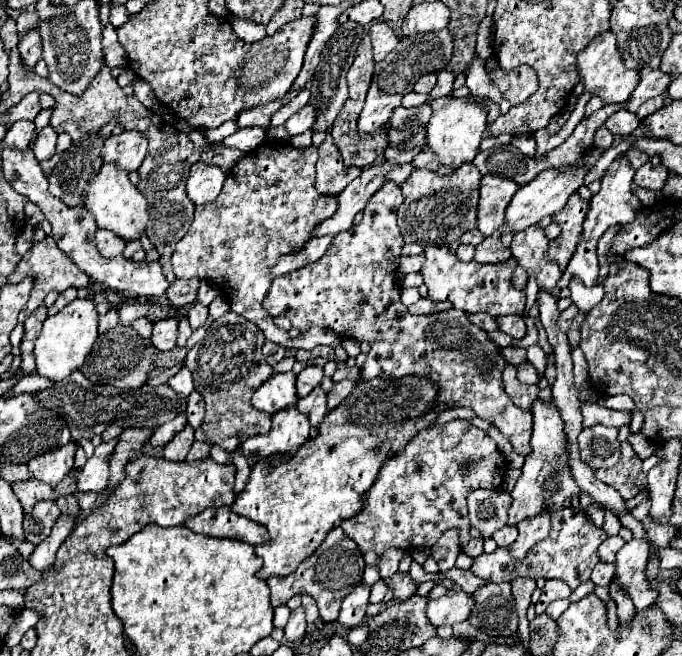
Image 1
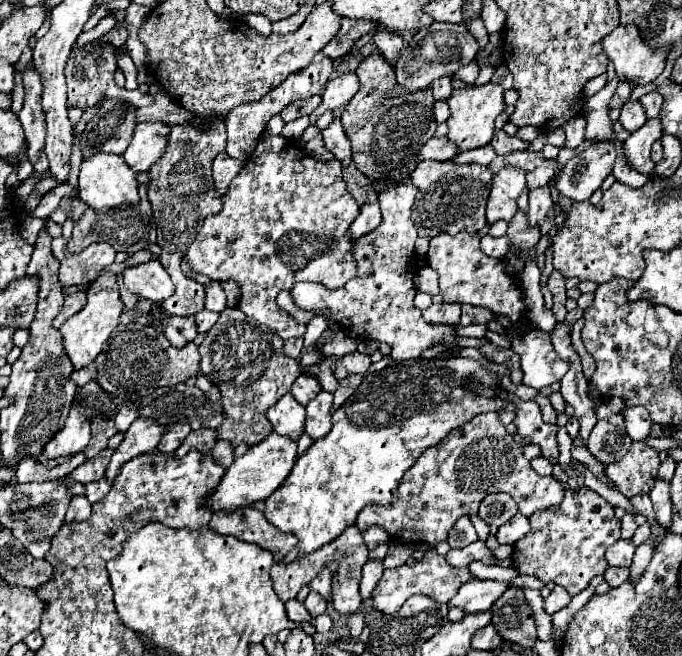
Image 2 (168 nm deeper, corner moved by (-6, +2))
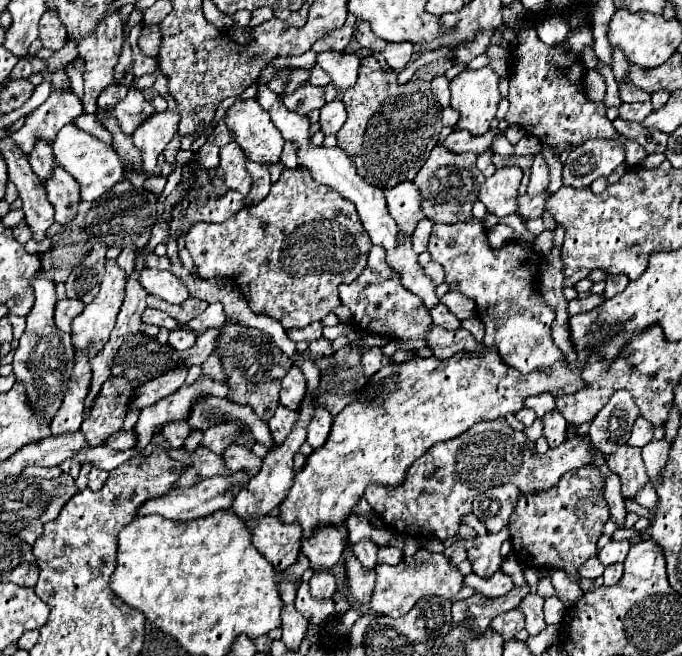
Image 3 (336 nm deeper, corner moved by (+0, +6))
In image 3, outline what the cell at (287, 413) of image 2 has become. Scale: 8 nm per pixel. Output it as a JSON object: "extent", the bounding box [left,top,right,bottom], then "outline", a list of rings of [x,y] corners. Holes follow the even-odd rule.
{"extent":[268,406,296,444],"outline":[[[278,406],[276,414],[270,418],[268,426],[270,426],[270,434],[272,434],[272,440],[276,444],[284,442],[284,438],[288,436],[288,430],[292,430],[292,422],[296,422],[296,410],[288,410],[284,406]]]}

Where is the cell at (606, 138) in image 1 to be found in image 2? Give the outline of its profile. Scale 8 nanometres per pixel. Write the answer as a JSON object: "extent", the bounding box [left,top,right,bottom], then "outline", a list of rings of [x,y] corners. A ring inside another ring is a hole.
{"extent":[554,142,616,202],"outline":[[[596,142],[586,152],[574,156],[554,180],[558,196],[566,196],[572,202],[582,202],[600,188],[602,180],[612,174],[616,160],[616,144]]]}

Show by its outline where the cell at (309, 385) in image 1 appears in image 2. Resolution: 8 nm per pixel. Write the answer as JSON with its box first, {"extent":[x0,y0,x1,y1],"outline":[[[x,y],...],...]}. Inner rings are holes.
{"extent":[290,374,322,406],"outline":[[[300,374],[298,378],[296,378],[296,382],[292,384],[292,388],[290,388],[290,392],[292,392],[292,396],[302,404],[302,406],[306,406],[312,398],[316,398],[316,394],[322,390],[322,386],[320,386],[320,382],[312,376],[312,374]]]}

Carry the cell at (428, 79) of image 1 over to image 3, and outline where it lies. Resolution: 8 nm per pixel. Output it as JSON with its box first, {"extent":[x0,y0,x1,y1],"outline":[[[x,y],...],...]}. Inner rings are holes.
{"extent":[432,76,450,106],"outline":[[[438,76],[436,80],[432,80],[432,90],[438,98],[438,102],[442,106],[450,106],[450,90],[448,90],[448,78],[446,76]]]}

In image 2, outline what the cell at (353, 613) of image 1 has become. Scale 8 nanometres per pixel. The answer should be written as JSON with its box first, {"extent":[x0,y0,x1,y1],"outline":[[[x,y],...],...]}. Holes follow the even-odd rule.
{"extent":[360,560,384,600],"outline":[[[368,560],[364,564],[364,568],[362,568],[362,580],[360,580],[360,596],[364,600],[370,598],[372,590],[378,586],[378,582],[382,578],[382,572],[384,572],[384,566],[378,560]]]}

